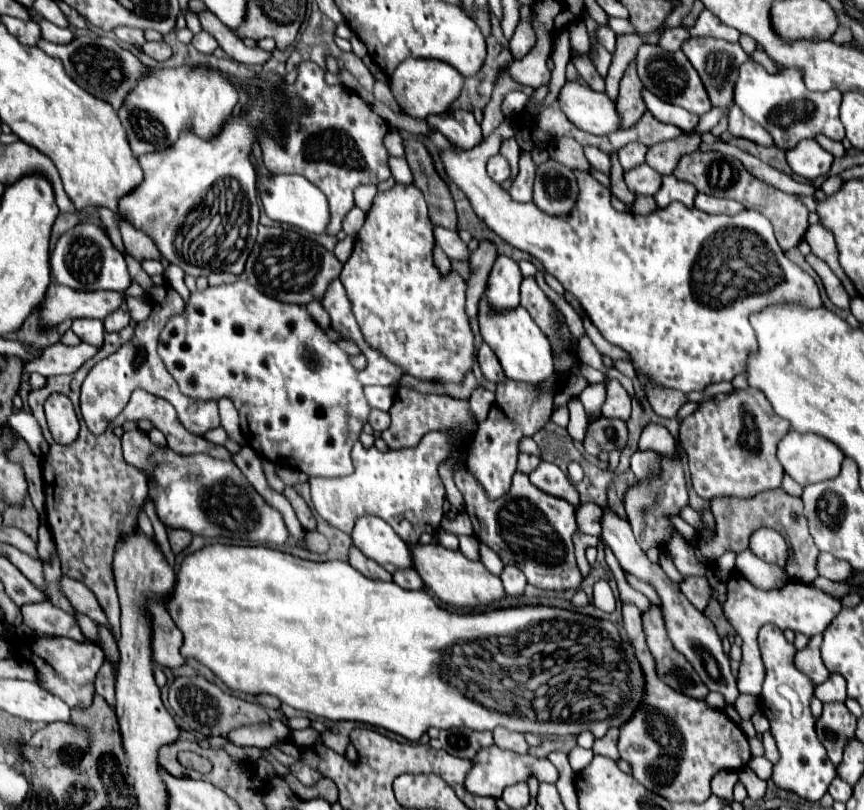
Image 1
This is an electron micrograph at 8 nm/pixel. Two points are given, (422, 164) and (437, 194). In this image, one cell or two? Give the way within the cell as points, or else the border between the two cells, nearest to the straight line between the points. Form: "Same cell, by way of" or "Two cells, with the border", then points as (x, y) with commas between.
Same cell, by way of (431, 186)

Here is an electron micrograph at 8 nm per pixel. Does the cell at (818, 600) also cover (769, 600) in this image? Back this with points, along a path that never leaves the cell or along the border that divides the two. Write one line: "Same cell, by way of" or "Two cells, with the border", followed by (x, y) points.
Same cell, by way of (795, 605)

